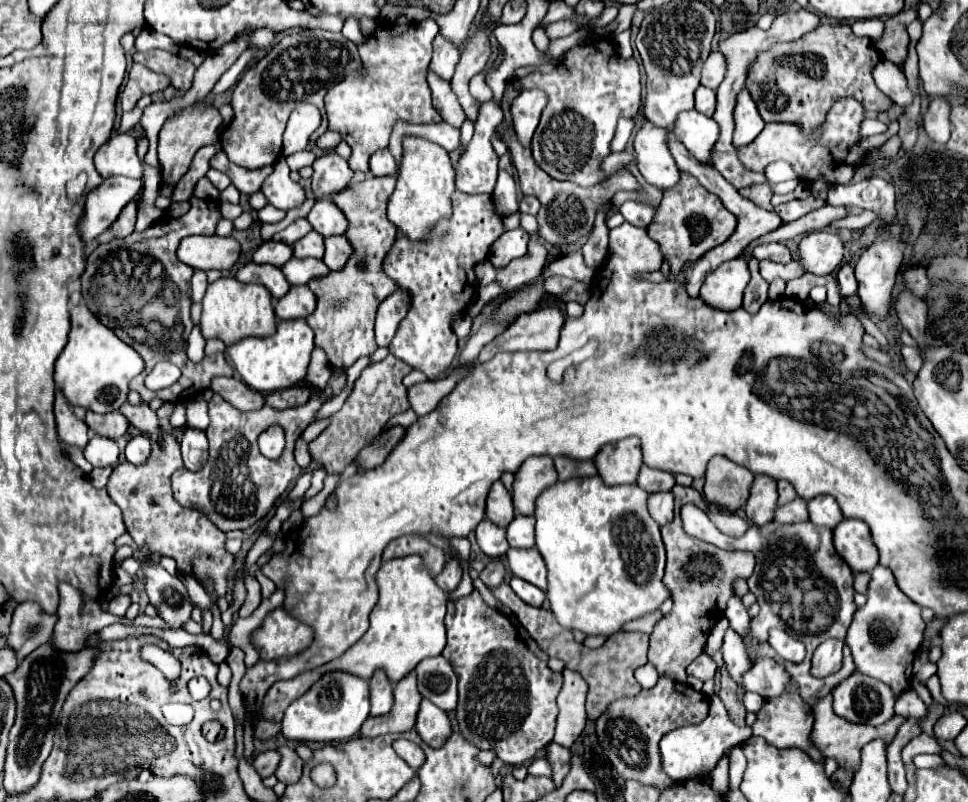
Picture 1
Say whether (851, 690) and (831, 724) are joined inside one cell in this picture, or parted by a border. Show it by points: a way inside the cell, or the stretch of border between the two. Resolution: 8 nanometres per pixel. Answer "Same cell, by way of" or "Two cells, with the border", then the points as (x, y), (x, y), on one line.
Two cells, with the border (831, 693), (833, 696), (833, 709), (837, 716), (845, 718), (852, 724), (879, 726), (895, 715)

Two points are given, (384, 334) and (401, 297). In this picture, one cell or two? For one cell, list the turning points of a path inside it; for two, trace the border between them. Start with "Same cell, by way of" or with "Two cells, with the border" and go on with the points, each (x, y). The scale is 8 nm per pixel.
Same cell, by way of (384, 311)

